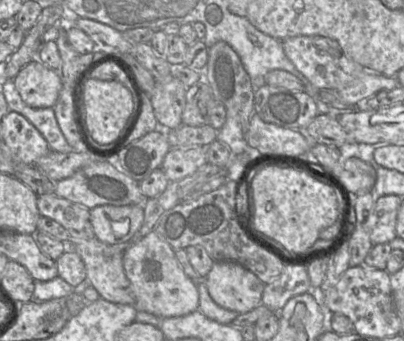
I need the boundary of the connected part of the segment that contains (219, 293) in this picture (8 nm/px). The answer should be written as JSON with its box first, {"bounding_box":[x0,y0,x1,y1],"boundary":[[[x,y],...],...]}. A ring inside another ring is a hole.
{"bounding_box":[203,262,265,315],"boundary":[[[215,262],[203,280],[218,306],[239,315],[255,309],[262,302],[265,284],[238,263]]]}

